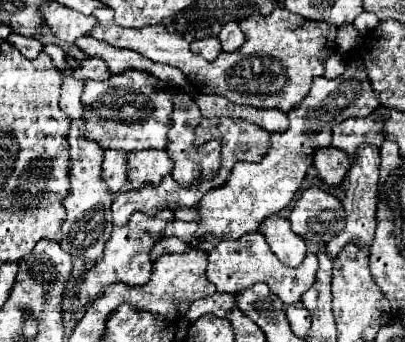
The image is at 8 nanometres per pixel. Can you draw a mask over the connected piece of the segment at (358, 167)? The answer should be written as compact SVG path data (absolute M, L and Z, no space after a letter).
M360 146L356 150L356 156L350 162L350 170L348 170L348 196L343 200L342 204L345 210L346 224L342 232L332 238L326 244L326 254L330 256L330 260L334 260L338 256L338 252L348 244L360 244L360 246L370 246L374 240L374 230L376 230L376 182L378 182L378 164L380 164L380 156L378 156L378 148L376 146Z

